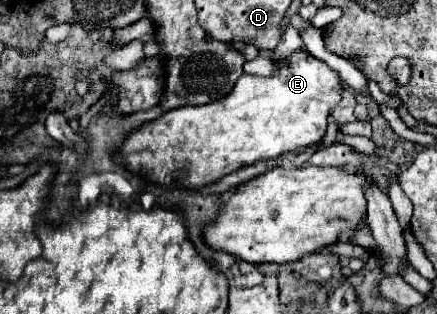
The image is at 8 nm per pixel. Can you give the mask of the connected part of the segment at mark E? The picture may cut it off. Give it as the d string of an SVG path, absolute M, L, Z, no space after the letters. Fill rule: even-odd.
M304 48L292 52L288 60L278 60L278 66L272 76L240 76L234 88L220 100L204 104L204 106L182 106L168 110L158 120L144 124L140 130L132 132L118 156L118 162L132 172L141 172L154 183L163 185L166 174L170 170L182 170L178 174L180 182L186 186L208 186L218 182L220 178L246 168L260 160L278 158L284 152L292 152L304 146L318 144L328 126L328 118L332 110L342 100L342 80L336 70L332 70L326 62L314 58Z

